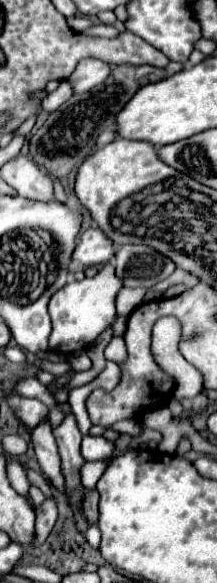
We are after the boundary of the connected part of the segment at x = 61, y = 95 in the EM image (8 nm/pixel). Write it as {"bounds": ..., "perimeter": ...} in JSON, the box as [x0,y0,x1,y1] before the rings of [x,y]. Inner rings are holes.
{"bounds":[41,81,71,113],"perimeter":[[[61,81],[61,85],[59,85],[59,89],[57,91],[53,91],[53,93],[49,93],[45,99],[43,99],[43,103],[41,103],[41,109],[45,111],[45,113],[53,113],[53,109],[57,109],[61,103],[65,103],[67,99],[71,97],[71,89],[69,89],[69,83],[65,81],[65,85],[63,85],[63,81]]]}

